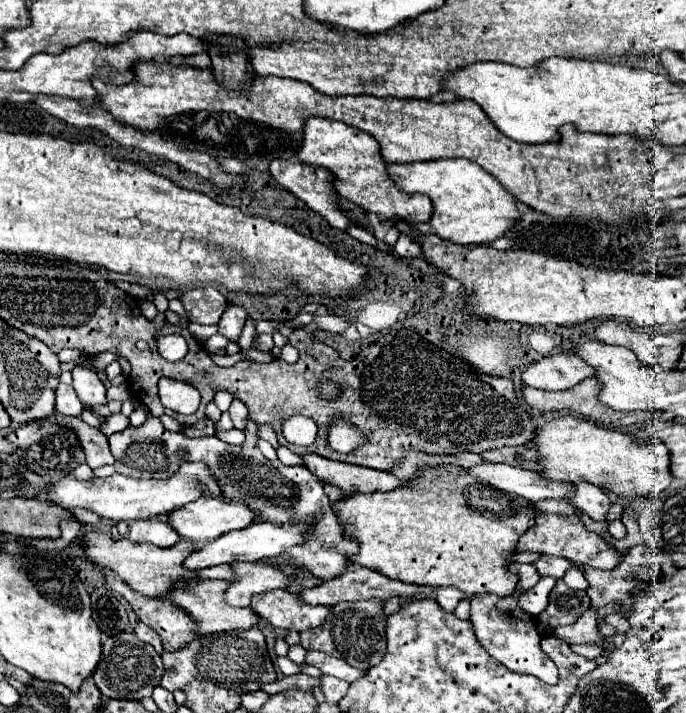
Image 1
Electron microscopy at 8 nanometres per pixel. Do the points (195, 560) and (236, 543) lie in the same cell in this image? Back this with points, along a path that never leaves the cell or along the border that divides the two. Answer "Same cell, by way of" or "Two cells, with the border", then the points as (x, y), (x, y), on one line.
Same cell, by way of (234, 542)

